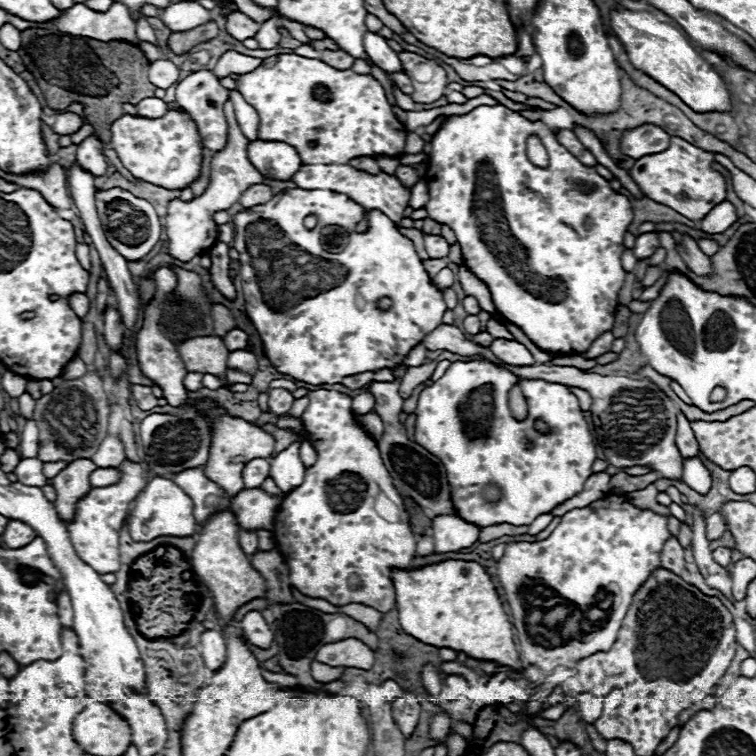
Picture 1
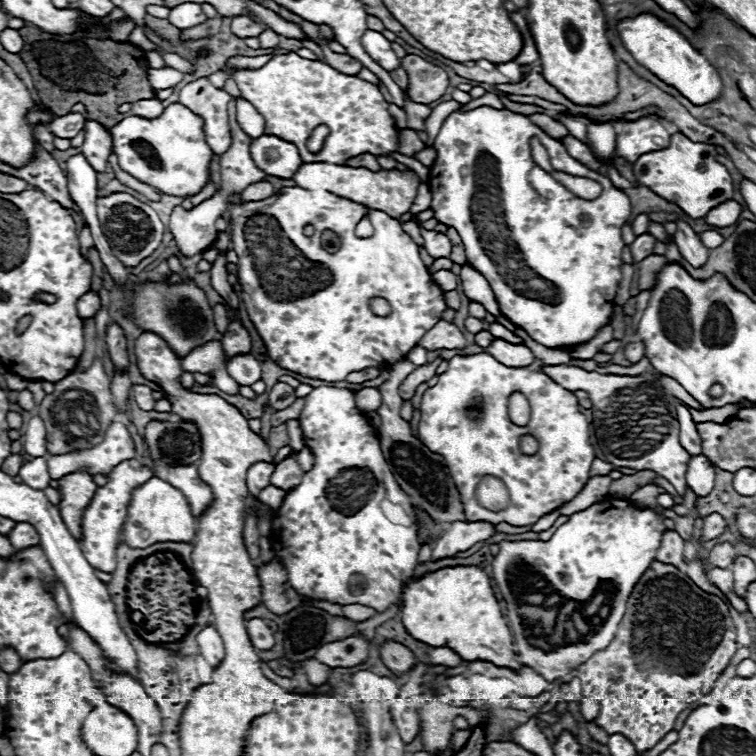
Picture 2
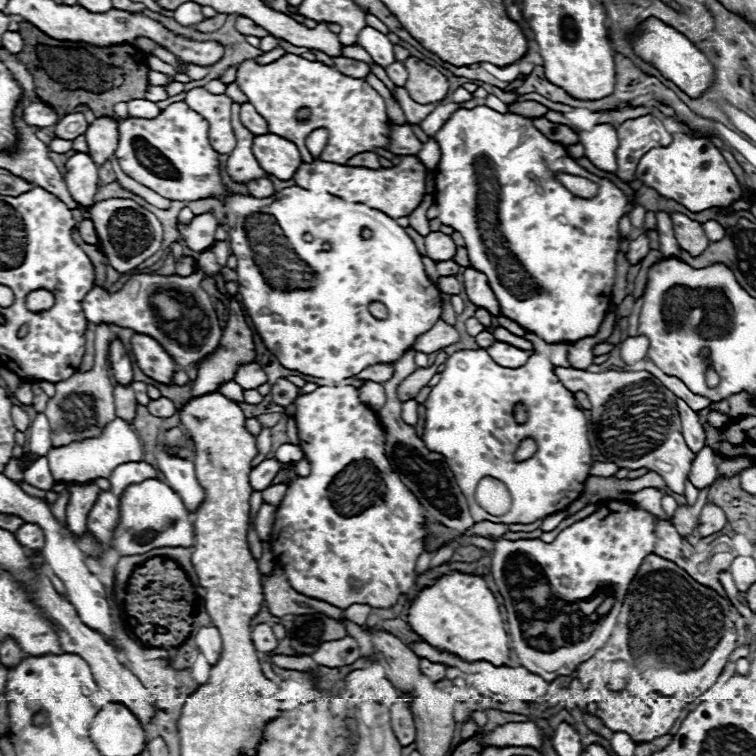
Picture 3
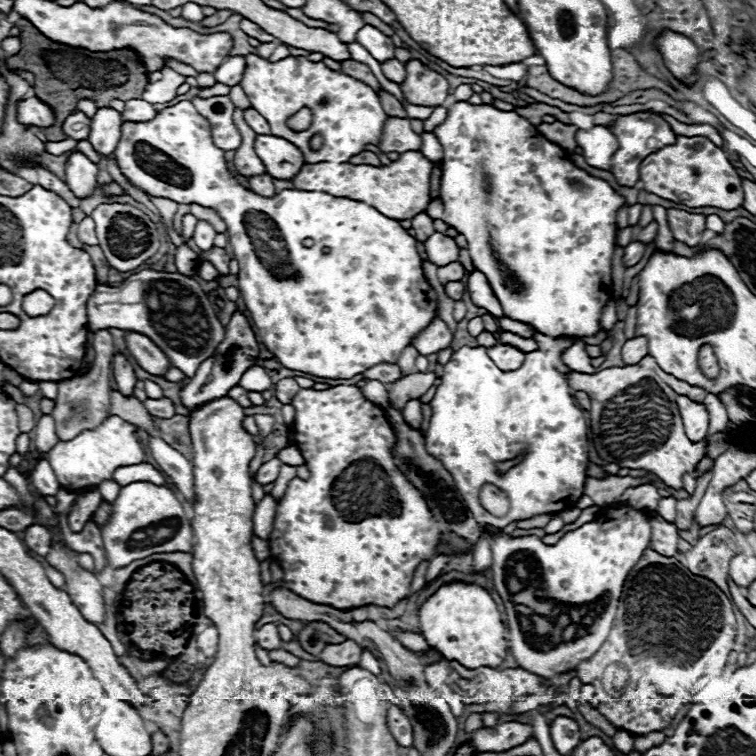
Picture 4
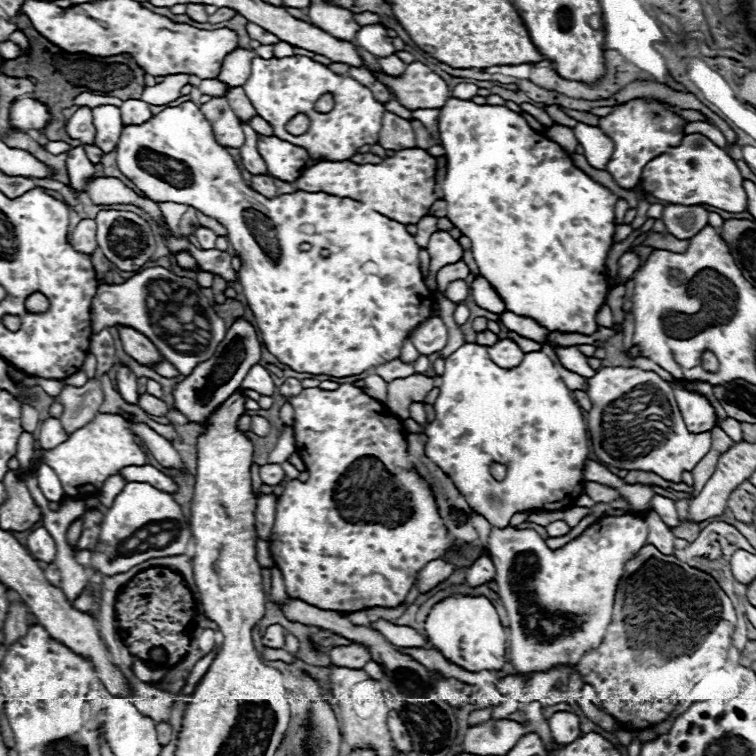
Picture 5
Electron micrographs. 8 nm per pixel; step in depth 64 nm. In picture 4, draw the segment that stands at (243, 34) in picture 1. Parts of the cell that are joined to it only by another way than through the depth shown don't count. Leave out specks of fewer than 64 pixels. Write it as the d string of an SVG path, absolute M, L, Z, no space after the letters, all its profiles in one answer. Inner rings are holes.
M246 18L242 20L242 30L244 30L248 36L252 36L252 38L256 38L256 40L260 40L260 42L274 42L274 40L276 40L272 34L264 32L258 24L254 24L254 22L246 20Z

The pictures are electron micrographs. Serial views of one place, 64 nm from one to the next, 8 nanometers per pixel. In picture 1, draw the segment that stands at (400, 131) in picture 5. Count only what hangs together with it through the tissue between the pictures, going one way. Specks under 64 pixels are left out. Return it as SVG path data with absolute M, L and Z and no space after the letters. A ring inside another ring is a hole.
M416 132L406 134L406 144L404 144L404 154L418 154L424 148L424 140Z

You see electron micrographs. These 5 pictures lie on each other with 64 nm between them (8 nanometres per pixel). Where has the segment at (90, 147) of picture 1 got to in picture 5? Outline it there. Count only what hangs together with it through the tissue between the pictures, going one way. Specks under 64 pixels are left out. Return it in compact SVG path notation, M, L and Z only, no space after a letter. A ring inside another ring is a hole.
M96 106L92 110L94 114L94 126L96 126L96 140L94 144L104 152L112 152L118 144L120 132L122 132L122 120L120 120L120 108L118 106Z

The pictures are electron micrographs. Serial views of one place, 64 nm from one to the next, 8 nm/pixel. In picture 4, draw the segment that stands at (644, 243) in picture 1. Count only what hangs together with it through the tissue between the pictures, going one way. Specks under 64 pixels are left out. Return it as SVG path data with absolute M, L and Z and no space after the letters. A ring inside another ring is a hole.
M630 242L624 248L624 258L622 258L624 260L624 266L630 268L630 266L638 264L640 258L642 258L642 254L644 254L644 244L642 242Z

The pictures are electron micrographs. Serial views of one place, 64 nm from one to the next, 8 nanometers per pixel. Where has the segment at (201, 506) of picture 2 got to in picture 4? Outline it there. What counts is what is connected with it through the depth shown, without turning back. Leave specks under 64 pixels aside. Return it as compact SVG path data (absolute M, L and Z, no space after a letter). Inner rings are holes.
M158 436L148 438L150 452L154 460L158 462L160 470L170 476L170 482L176 484L176 488L182 492L182 496L190 502L194 502L194 474L192 474L192 464L178 452L174 450L168 442L164 442Z

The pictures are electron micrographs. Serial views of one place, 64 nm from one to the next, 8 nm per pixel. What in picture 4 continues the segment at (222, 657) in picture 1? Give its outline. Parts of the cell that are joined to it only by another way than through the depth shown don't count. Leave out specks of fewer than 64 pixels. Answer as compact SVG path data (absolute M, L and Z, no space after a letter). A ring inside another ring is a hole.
M214 626L206 628L200 636L198 636L198 648L208 656L214 658L216 650L218 650L218 630Z

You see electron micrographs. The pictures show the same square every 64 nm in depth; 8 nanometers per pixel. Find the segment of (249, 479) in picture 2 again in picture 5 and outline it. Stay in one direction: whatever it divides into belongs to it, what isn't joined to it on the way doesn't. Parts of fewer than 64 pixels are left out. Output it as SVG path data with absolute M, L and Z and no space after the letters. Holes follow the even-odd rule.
M264 464L260 466L260 478L268 486L278 486L284 480L284 470L278 464Z

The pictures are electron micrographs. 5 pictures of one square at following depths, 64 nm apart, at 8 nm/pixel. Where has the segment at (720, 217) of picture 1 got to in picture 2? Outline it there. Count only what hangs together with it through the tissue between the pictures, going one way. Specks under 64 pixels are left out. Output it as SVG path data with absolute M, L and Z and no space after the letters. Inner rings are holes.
M734 200L722 202L722 206L716 206L714 210L708 212L706 222L708 222L708 226L712 226L712 228L724 228L724 226L734 224L734 222L738 220L740 212L742 212L742 206L740 206L738 202L734 202Z

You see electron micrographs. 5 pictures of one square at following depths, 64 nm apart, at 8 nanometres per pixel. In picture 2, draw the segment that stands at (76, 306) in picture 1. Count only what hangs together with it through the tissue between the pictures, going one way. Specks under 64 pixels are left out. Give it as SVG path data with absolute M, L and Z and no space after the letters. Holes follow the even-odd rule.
M86 292L80 300L78 300L78 314L82 316L82 318L94 318L96 316L96 312L102 308L102 304L100 304L100 296L98 296L98 292Z

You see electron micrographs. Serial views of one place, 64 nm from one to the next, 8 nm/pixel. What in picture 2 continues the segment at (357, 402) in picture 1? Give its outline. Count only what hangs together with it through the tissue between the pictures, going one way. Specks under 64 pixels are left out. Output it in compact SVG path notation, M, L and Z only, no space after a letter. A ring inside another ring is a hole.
M368 386L368 388L362 388L362 390L356 392L356 402L358 402L360 410L376 412L382 404L382 394L376 386Z

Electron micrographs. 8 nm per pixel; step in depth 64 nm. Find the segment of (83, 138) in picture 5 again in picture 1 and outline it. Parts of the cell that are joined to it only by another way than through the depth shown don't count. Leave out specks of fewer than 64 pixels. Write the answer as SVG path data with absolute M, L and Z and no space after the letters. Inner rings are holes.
M62 112L56 116L56 122L52 124L52 130L60 136L66 136L66 134L74 134L82 128L84 124L84 118L74 114L74 112Z

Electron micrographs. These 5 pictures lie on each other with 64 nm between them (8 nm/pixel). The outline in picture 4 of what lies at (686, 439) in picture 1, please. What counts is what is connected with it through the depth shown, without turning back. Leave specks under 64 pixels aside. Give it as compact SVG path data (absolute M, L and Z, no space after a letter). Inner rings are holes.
M678 394L676 402L678 402L680 414L682 414L682 422L686 426L686 436L690 440L704 438L708 434L708 424L710 424L706 406L698 404L698 402L690 400L688 396L682 396L682 394Z

